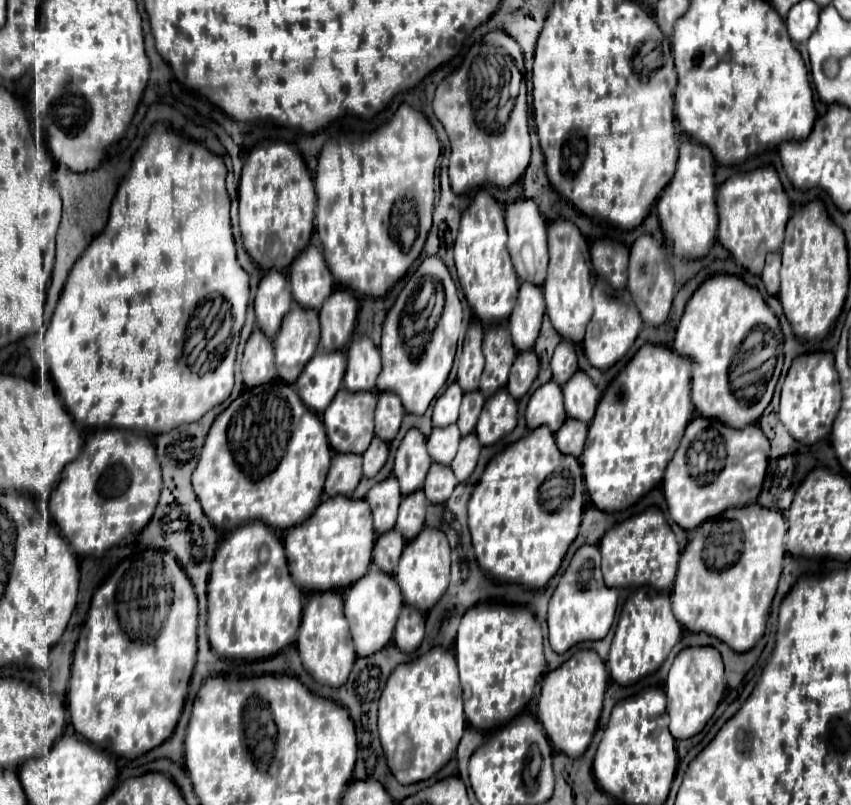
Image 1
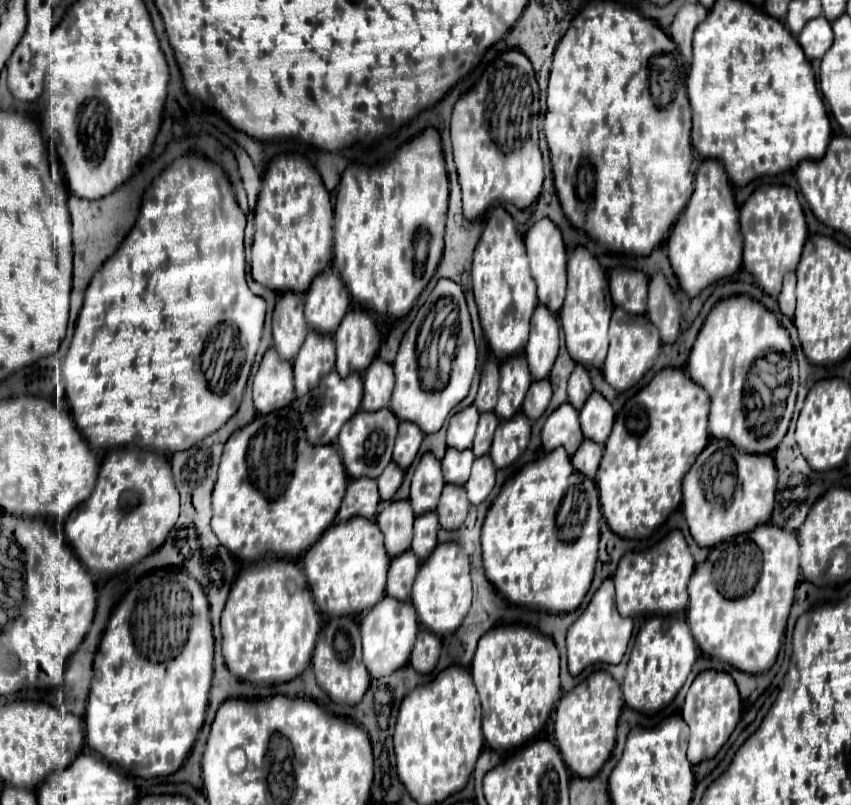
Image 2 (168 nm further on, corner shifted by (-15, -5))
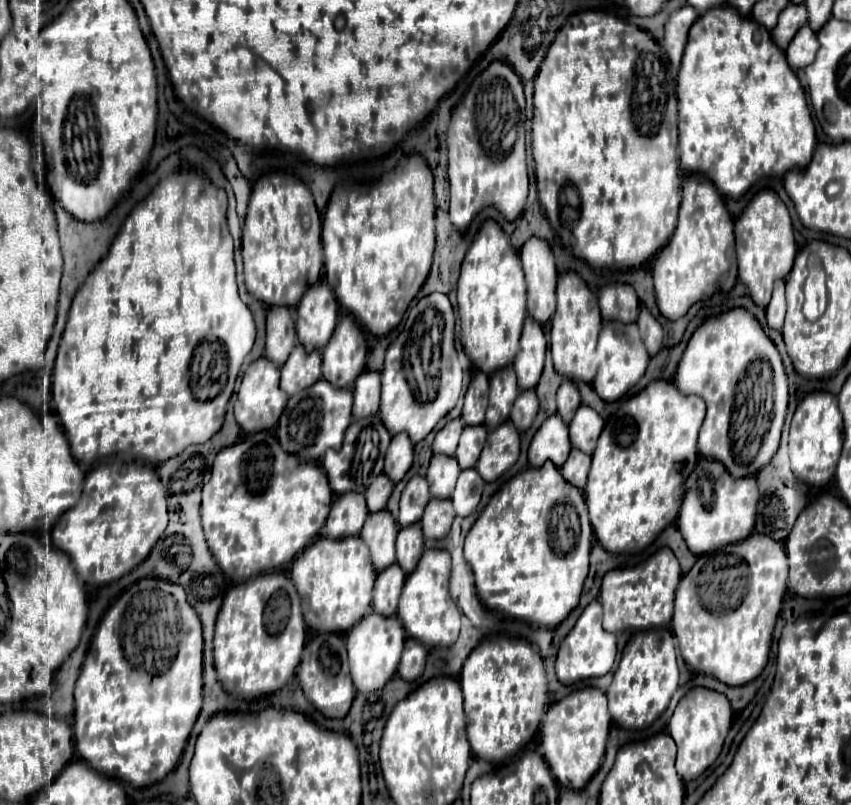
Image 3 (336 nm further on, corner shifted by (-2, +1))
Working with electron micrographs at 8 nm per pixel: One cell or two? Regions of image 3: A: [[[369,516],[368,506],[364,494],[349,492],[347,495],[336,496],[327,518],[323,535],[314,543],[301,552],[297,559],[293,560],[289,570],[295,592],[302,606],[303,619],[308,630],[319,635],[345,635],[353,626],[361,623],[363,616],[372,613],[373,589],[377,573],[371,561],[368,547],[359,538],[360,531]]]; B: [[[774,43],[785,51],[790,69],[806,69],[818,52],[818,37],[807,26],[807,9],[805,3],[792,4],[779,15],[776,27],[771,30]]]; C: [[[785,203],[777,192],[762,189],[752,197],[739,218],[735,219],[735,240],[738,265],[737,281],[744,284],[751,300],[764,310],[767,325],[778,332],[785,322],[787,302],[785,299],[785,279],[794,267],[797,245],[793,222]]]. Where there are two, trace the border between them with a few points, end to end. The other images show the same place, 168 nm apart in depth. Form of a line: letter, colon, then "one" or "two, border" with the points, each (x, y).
A: two, border (322, 535), (330, 539), (348, 536), (358, 537)
B: two, border (806, 25), (791, 39), (785, 51)
C: two, border (784, 280), (779, 279), (772, 286), (769, 303), (764, 309)

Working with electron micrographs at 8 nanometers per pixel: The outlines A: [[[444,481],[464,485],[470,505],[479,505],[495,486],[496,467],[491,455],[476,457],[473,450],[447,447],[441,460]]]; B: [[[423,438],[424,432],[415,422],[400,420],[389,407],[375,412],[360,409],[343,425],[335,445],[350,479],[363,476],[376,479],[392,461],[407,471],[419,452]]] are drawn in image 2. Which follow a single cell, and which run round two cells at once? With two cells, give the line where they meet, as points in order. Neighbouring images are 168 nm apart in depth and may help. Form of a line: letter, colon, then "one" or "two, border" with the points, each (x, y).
A: two, border (475, 456), (470, 471), (464, 485)
B: two, border (400, 420), (393, 442), (392, 460)

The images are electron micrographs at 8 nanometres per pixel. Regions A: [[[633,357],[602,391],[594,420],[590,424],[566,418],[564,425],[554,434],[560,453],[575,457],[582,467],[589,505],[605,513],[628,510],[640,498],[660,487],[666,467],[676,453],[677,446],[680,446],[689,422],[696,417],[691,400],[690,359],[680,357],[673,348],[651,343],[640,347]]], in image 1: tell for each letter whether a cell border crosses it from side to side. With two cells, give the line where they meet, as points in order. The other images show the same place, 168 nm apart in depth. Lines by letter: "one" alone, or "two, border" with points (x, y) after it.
A: two, border (589, 424), (584, 446), (578, 459)

